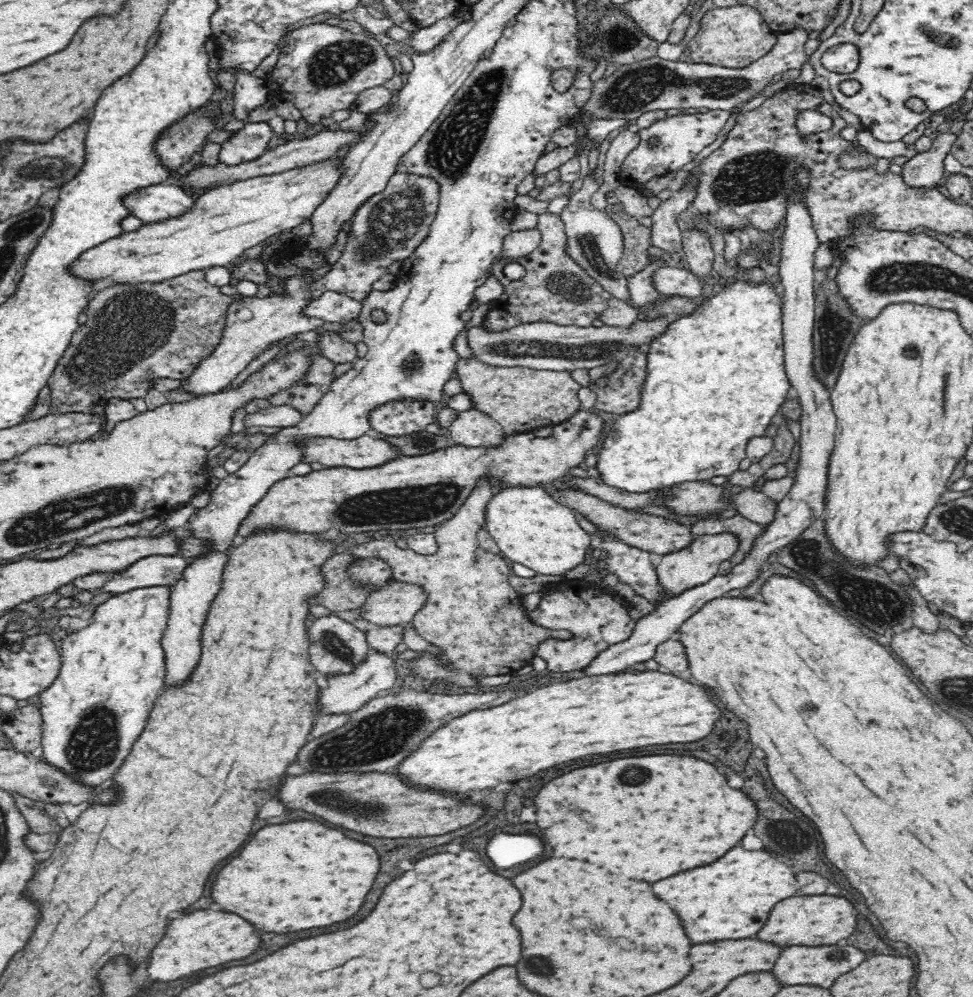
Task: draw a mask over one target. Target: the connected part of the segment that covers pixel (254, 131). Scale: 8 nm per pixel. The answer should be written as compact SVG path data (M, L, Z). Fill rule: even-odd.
M269 122L246 123L221 143L219 162L232 166L256 160L268 151L266 146L274 133Z

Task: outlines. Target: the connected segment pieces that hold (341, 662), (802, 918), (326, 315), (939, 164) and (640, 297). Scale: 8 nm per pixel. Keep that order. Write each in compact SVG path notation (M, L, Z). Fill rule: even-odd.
M327 615L308 619L309 655L311 663L318 672L326 677L336 673L348 674L356 668L370 652L365 632L354 626L354 623L342 620L338 616Z
M794 896L776 904L776 908L770 912L768 924L764 924L764 928L758 932L758 938L778 946L836 944L838 940L848 938L856 930L856 924L854 904L842 896Z
M326 291L320 298L312 300L303 308L303 315L318 318L323 321L357 320L360 316L362 303L346 294L336 291Z
M946 128L933 140L931 149L918 153L903 164L901 175L904 183L912 188L933 188L944 181L944 158L951 152L951 146L956 140Z
M650 257L641 272L628 278L628 293L630 293L630 306L646 307L656 301L657 290L653 284L654 274L664 267L659 257Z

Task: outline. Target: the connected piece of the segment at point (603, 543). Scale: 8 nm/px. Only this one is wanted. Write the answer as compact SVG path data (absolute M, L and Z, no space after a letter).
M578 515L578 524L590 534L590 545L592 548L607 552L605 563L602 563L602 561L598 562L600 572L602 572L602 570L608 570L609 573L615 574L620 581L630 584L635 594L644 597L644 599L648 599L652 604L664 600L663 597L660 597L662 592L661 584L658 582L656 569L654 570L654 564L652 564L652 560L650 560L650 553L648 551L630 546L614 537L604 536L597 527L583 515Z

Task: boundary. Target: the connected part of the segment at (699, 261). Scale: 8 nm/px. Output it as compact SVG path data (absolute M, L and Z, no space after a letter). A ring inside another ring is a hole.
M696 228L681 232L681 238L682 250L686 262L688 262L688 267L690 267L689 272L698 276L704 282L713 270L712 262L714 262L715 256L710 238Z

